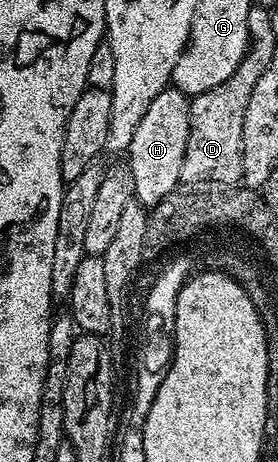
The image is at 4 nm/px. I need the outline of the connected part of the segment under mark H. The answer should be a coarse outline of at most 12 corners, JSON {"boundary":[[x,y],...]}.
{"boundary":[[153,97],[129,166],[133,199],[158,207],[180,186],[191,99]]}

